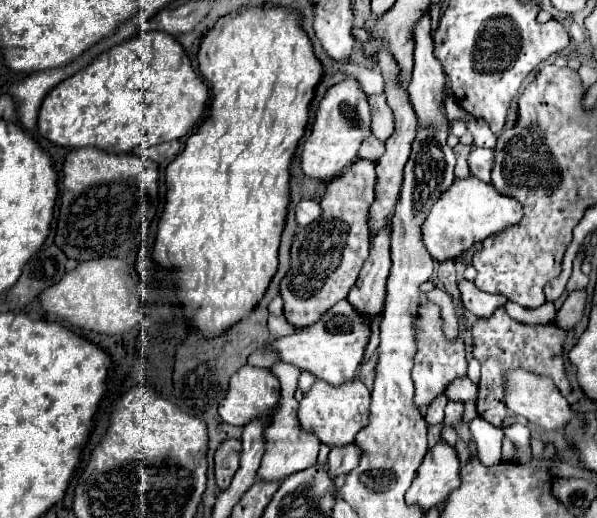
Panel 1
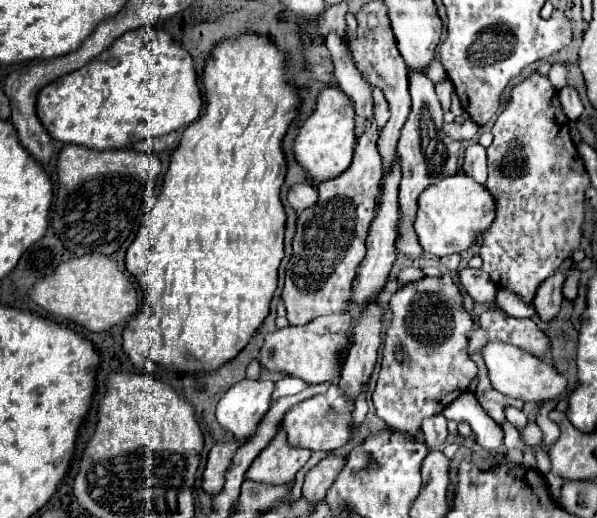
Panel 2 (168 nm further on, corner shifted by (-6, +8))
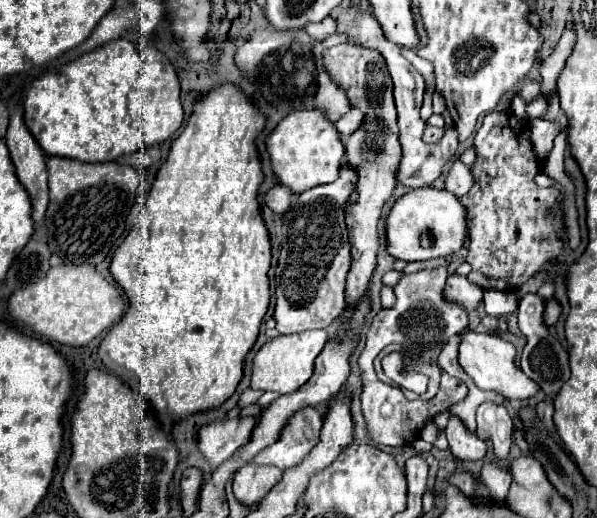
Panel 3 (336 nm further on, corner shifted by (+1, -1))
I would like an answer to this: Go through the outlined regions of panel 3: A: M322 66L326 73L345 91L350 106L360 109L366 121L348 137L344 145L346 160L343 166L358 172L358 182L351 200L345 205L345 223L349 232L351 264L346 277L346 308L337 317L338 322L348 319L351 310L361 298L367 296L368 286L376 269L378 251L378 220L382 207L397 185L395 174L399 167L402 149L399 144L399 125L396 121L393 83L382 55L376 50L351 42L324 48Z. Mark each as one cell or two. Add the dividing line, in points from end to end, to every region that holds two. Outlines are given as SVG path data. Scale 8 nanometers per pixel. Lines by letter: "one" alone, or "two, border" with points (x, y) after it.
A: one

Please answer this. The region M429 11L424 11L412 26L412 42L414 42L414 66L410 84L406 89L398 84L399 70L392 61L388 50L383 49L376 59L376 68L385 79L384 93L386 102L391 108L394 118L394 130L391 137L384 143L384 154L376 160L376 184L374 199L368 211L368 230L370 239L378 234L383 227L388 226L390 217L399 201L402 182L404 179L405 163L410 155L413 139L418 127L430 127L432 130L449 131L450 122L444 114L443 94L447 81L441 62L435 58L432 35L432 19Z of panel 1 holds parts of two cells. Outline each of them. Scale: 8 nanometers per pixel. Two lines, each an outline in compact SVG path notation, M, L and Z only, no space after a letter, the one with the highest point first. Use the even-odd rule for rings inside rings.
M424 11L423 15L420 15L420 18L416 19L415 24L412 26L414 66L406 92L408 92L410 106L417 115L418 127L430 127L432 130L449 131L450 122L447 121L443 109L443 101L445 99L443 89L447 81L441 62L435 58L432 19L429 13L429 11Z
M383 49L376 59L376 68L385 79L384 93L386 102L391 108L394 118L394 130L391 137L384 143L384 154L376 160L376 184L374 187L374 199L368 211L368 230L370 239L378 234L383 227L388 226L390 217L395 210L396 202L399 201L402 182L404 179L405 163L410 155L413 139L418 128L417 115L410 106L410 100L406 89L398 84L399 70L395 61L392 61L388 50Z

